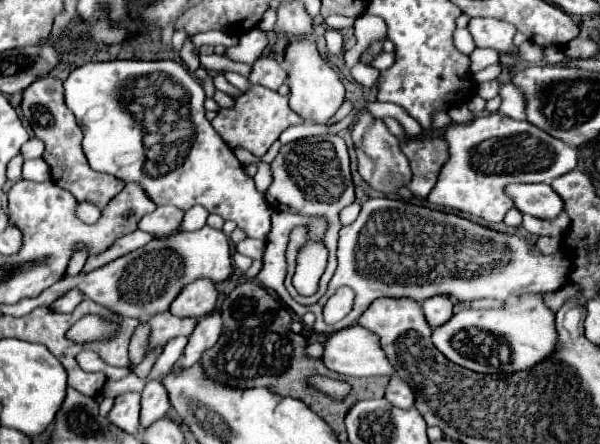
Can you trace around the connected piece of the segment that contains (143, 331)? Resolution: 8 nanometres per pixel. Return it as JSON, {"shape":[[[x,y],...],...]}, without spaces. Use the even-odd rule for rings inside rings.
{"shape":[[[138,326],[136,334],[132,336],[130,340],[130,360],[132,360],[132,366],[130,370],[142,362],[144,358],[144,348],[146,348],[146,336],[148,336],[148,326]]]}

